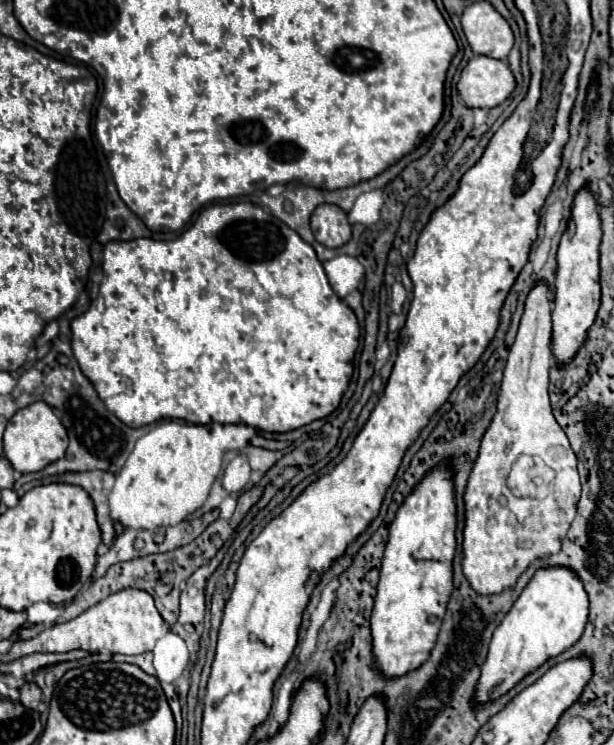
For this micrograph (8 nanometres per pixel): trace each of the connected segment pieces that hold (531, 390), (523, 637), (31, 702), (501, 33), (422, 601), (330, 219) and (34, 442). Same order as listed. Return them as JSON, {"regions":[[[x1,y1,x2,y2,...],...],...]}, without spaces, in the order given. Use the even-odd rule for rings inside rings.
{"regions":[[[538,279,536,285,530,289,524,305,524,313,520,319,518,335,514,345,510,347,504,379,502,379,502,389,498,397,498,411,486,429,480,451,476,457,476,463,472,467,472,473,468,477,468,485,464,491,464,559,462,559,462,571,470,585,482,593,482,595,494,595,500,591,506,591,508,587,516,585,516,579,528,569,528,565,534,559,548,557,560,551,562,539,568,533,568,527,576,515,576,503,580,499,580,477,576,469,576,455,568,443,566,433,562,427,556,423,548,399,548,371,550,371,550,341,552,341,552,301,548,297,550,289,544,283,544,279],[520,455,538,455,544,459,546,465,550,465,556,471,556,479,552,483,552,493,542,501,542,503,530,503,528,499,518,499,512,495,512,491,502,483,502,471]],[[564,567,538,569,492,635,488,657,472,693,474,707,496,701,516,687,520,679,536,671,536,667,540,667,544,661,572,647,584,633,586,621,588,595,576,573]],[[24,683,20,687,20,703,24,703,24,707,38,709,40,699,42,699,42,691,36,683]],[[478,1,464,9,462,29,472,51,478,55,502,59,514,45,510,25,488,1]],[[448,465,432,469,422,483,406,497,400,505,396,519,390,525,390,539,386,543,378,595,372,609,370,631,372,631,372,653,376,655,376,667,396,679,396,675,406,675,416,667,422,667,428,661,432,647,436,645,438,629,452,593,452,559,456,551,456,505,452,489,452,473]],[[318,205,310,217,314,237,326,247,342,247,352,235,346,213,338,205]],[[44,401,30,403,28,407,16,411,4,431,4,455,8,457,12,467,20,473,40,471,46,465,62,459,66,453,66,447,68,447,66,429,62,421,54,415,54,409]]]}

